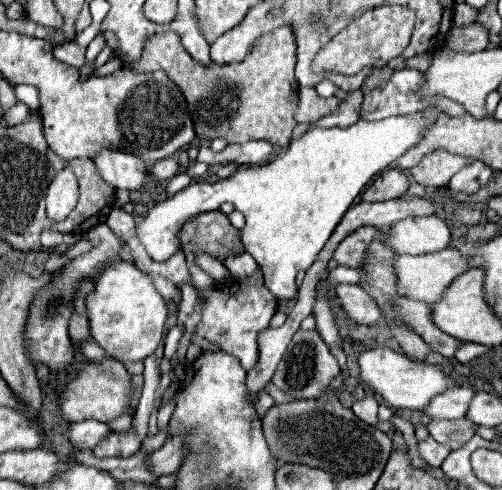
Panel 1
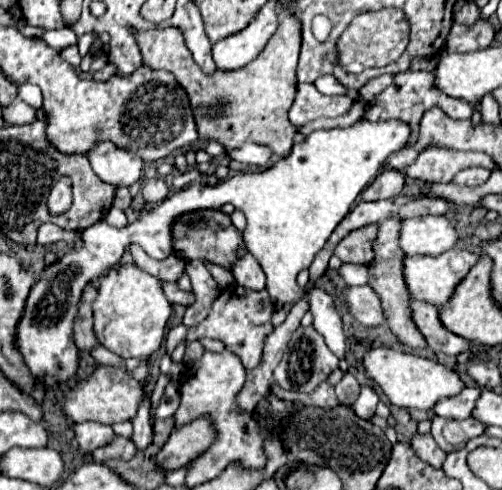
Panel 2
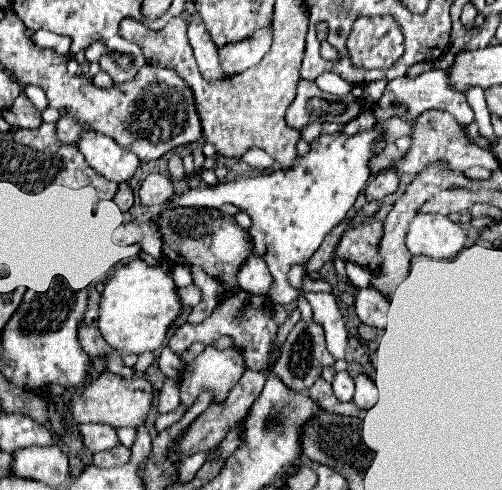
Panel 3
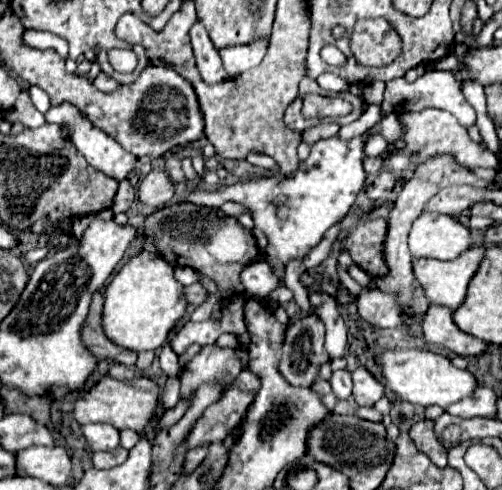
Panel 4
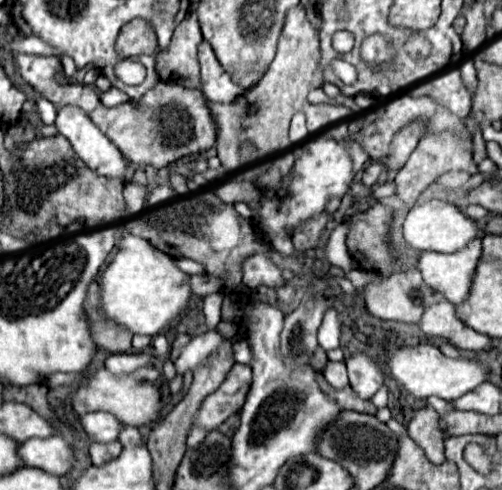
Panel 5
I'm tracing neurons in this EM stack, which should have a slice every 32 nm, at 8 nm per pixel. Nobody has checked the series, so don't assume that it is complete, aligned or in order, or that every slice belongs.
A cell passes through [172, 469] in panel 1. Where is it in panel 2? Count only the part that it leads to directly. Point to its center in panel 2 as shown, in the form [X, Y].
[188, 442]

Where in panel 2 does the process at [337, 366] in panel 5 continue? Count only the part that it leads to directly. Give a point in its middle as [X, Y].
[347, 391]

